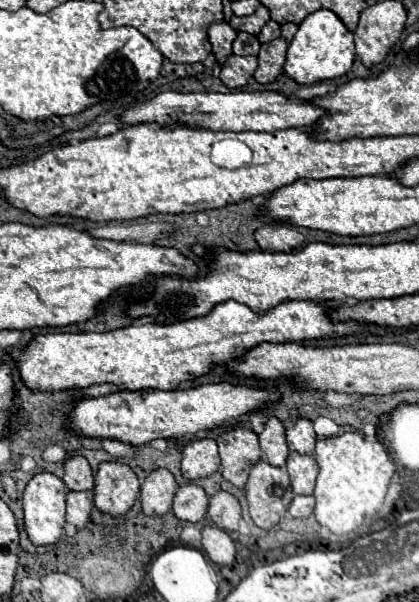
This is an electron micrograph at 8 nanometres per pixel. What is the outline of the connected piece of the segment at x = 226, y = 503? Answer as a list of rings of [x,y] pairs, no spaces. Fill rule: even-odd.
[[[218,491],[216,495],[210,497],[210,507],[208,507],[210,519],[224,531],[238,531],[238,521],[240,521],[240,501],[228,493],[228,491]]]

